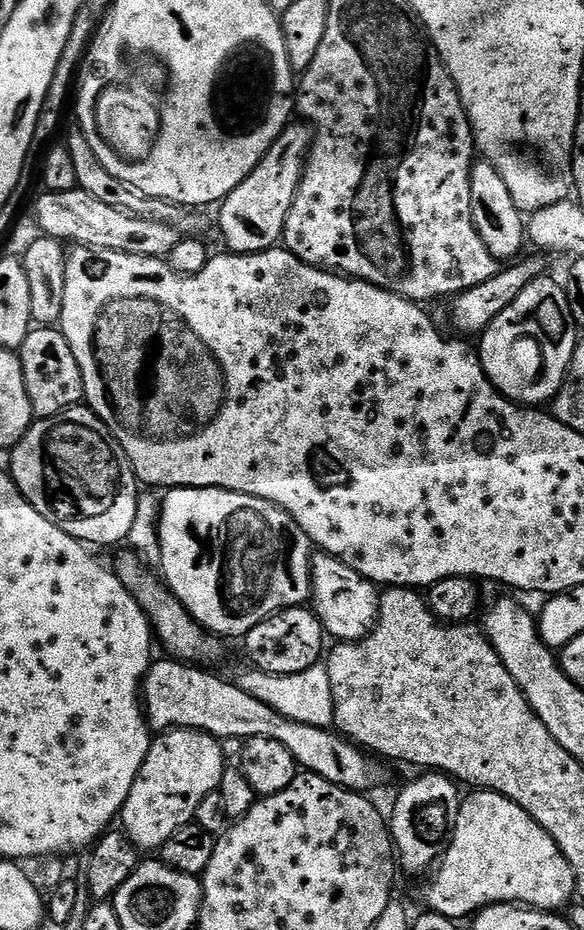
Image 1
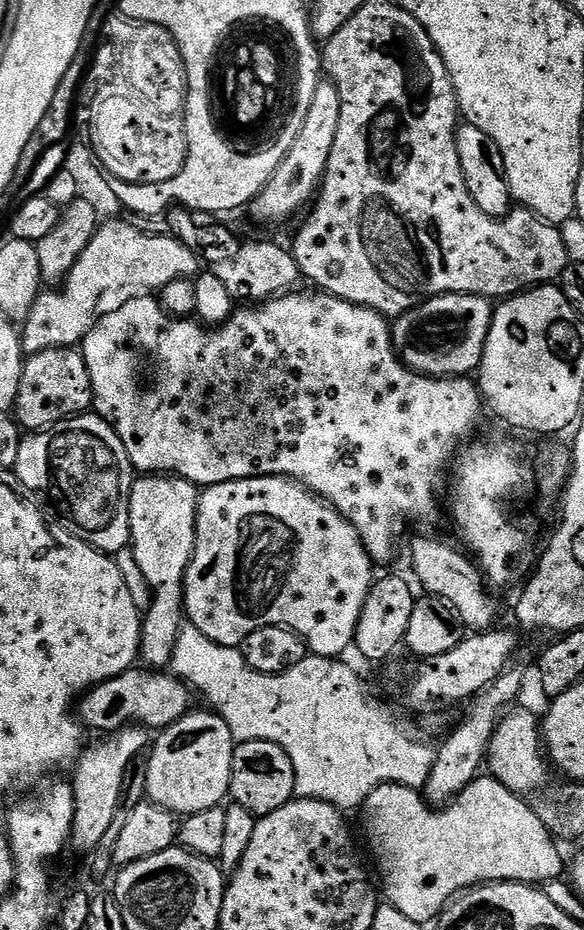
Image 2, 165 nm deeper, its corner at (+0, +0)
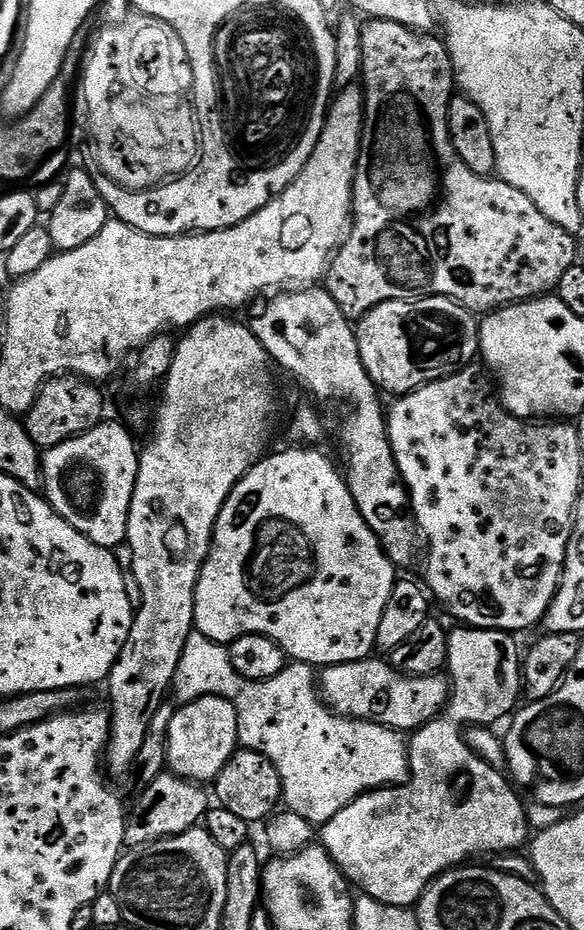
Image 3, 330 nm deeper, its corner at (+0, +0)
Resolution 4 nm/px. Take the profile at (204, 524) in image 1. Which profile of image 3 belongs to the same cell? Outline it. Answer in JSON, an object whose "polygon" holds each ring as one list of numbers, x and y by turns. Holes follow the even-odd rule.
{"polygon":[[292,446,285,452,265,455,252,465,252,469,234,486,234,490,226,498,222,510,218,514,218,522,212,531,212,545,200,577,196,583,196,597,194,598,195,631,206,634,214,642,230,645,246,634,262,634,270,637,282,646,289,661,310,664,313,666,327,666,330,664,345,664,367,660,377,651,378,625,382,622,382,610,386,610,386,602,390,602,390,594,394,590,398,579,398,569,392,559,384,553,384,547,378,542,374,530,362,518,358,506,348,489,347,479,341,469,331,464,322,453,316,452,312,446]]}

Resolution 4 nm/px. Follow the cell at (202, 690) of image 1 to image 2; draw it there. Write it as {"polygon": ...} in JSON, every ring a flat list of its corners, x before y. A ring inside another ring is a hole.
{"polygon":[[133,666,127,672,88,689,78,701,78,719,85,729,93,728,103,734,119,732,129,726,163,730,188,715,193,707,192,699,192,689,179,676,164,670,145,670]]}

